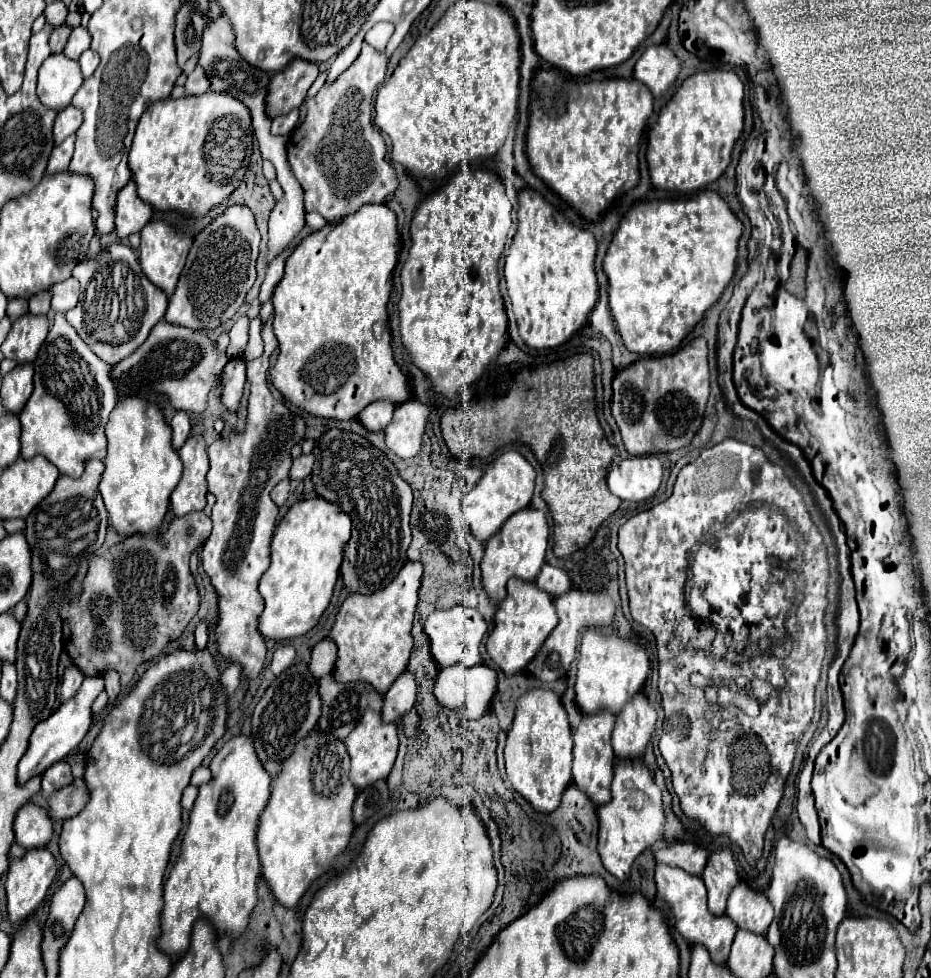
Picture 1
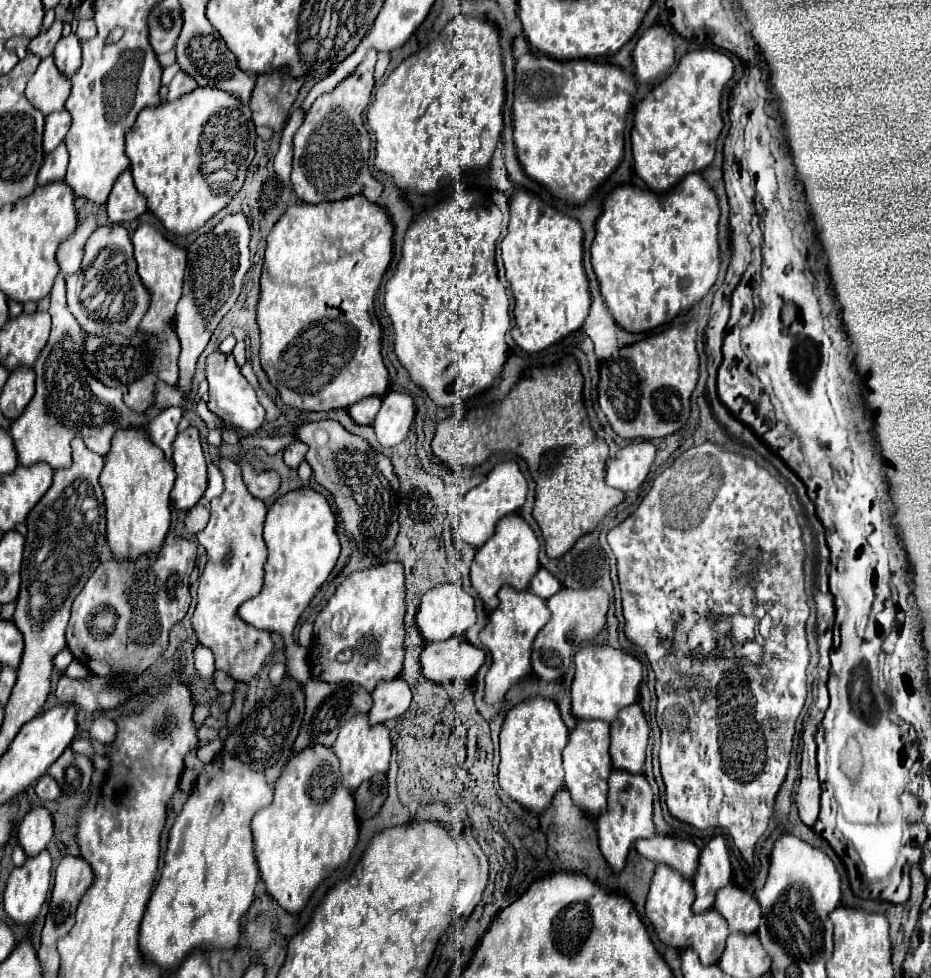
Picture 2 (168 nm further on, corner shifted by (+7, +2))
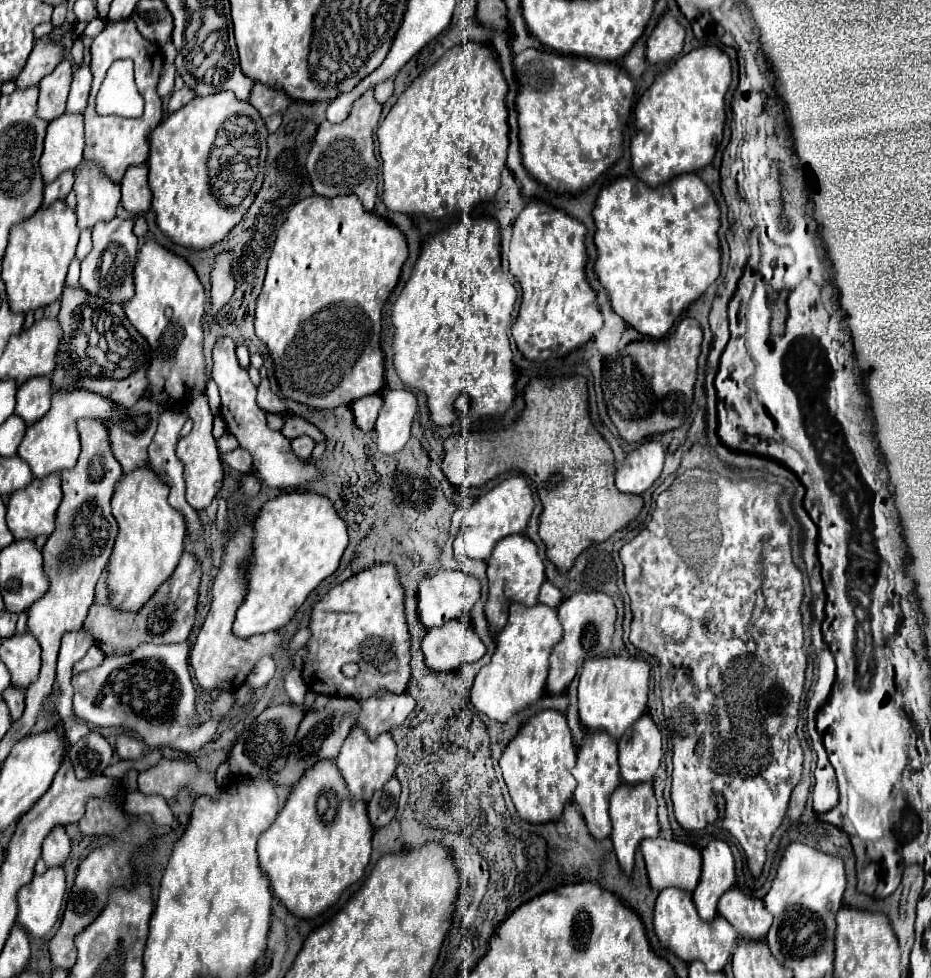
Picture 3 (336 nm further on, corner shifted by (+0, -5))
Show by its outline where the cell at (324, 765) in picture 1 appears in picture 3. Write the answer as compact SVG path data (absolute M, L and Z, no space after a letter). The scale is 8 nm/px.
M333 760L317 762L293 786L275 822L259 836L259 866L289 912L297 918L313 918L333 906L341 892L363 876L371 856L371 836L367 804L349 794Z

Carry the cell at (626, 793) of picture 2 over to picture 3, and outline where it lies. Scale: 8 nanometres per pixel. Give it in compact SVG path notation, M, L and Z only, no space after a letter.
M621 782L611 798L611 820L613 820L613 850L619 860L619 866L625 874L631 874L635 864L635 850L645 838L657 838L659 836L659 822L657 822L657 800L653 794L653 786L649 782L641 784L627 784Z

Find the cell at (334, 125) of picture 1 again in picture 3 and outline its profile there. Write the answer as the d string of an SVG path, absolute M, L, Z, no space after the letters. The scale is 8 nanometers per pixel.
M369 88L353 102L349 116L341 124L323 122L313 138L313 146L305 164L313 192L317 196L335 198L355 194L361 198L365 210L373 210L377 200L377 160L373 154L373 130L381 118L381 104Z

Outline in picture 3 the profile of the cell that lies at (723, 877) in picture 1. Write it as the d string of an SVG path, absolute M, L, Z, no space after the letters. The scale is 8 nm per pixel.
M713 840L703 850L703 872L693 902L701 920L709 922L717 916L717 900L735 884L735 860L731 848L723 840Z

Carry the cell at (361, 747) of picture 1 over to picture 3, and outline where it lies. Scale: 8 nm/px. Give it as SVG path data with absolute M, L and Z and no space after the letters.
M355 726L351 730L351 734L347 736L347 740L341 746L341 752L337 756L337 768L341 770L345 784L349 788L349 792L353 794L353 798L369 802L375 790L381 790L383 784L395 776L395 768L397 768L397 746L391 738L391 734L381 734L377 740L371 740L363 728Z

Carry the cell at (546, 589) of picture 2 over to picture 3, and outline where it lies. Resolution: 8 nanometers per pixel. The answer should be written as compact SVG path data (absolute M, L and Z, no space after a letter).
M545 580L541 584L541 592L539 592L539 602L551 608L557 608L561 604L561 592L557 586L553 586L549 580Z

